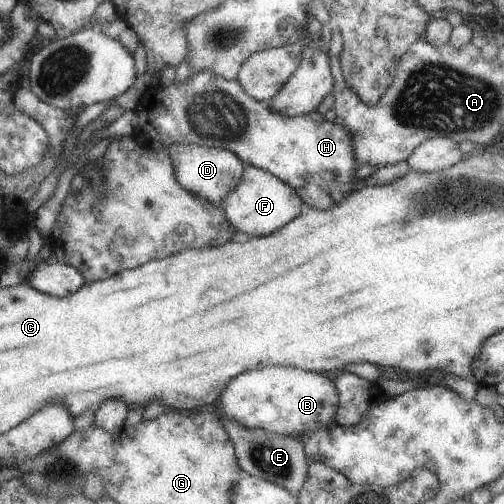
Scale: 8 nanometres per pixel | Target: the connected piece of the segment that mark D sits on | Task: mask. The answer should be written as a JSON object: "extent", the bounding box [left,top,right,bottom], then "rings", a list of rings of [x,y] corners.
{"extent":[168,143,246,204],"rings":[[[172,143],[168,146],[171,165],[178,184],[190,194],[205,201],[222,204],[240,182],[246,164],[236,154],[223,148],[195,145],[188,143]]]}

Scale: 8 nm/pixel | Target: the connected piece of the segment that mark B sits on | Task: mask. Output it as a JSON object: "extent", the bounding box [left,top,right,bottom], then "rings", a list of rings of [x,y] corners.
{"extent":[214,366,339,437],"rings":[[[286,366],[248,370],[231,380],[214,403],[222,419],[232,419],[249,429],[297,437],[327,429],[336,416],[339,398],[335,384],[324,374]]]}

